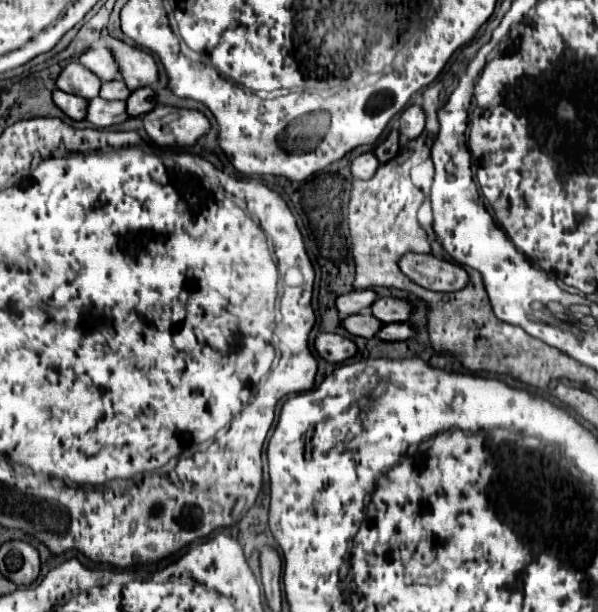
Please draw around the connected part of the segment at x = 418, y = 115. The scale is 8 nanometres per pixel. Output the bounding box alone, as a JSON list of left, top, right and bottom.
[400,106,426,140]

